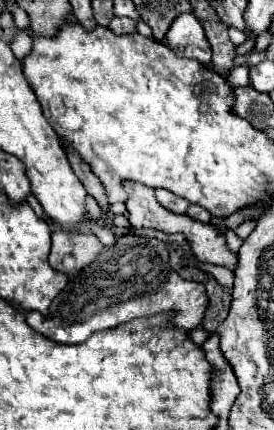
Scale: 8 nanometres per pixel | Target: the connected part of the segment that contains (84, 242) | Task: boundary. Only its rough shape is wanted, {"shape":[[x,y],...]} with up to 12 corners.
{"shape":[[57,229],[49,265],[69,277],[103,249],[89,231]]}

